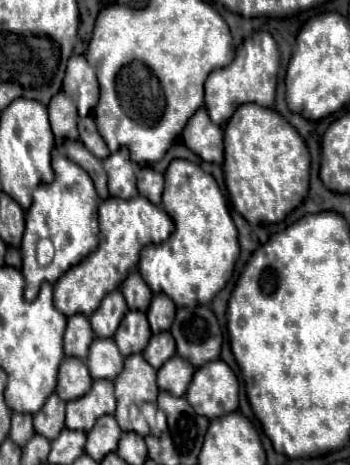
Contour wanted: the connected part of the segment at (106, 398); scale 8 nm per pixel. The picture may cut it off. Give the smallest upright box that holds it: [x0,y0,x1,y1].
[65,380,115,432]

